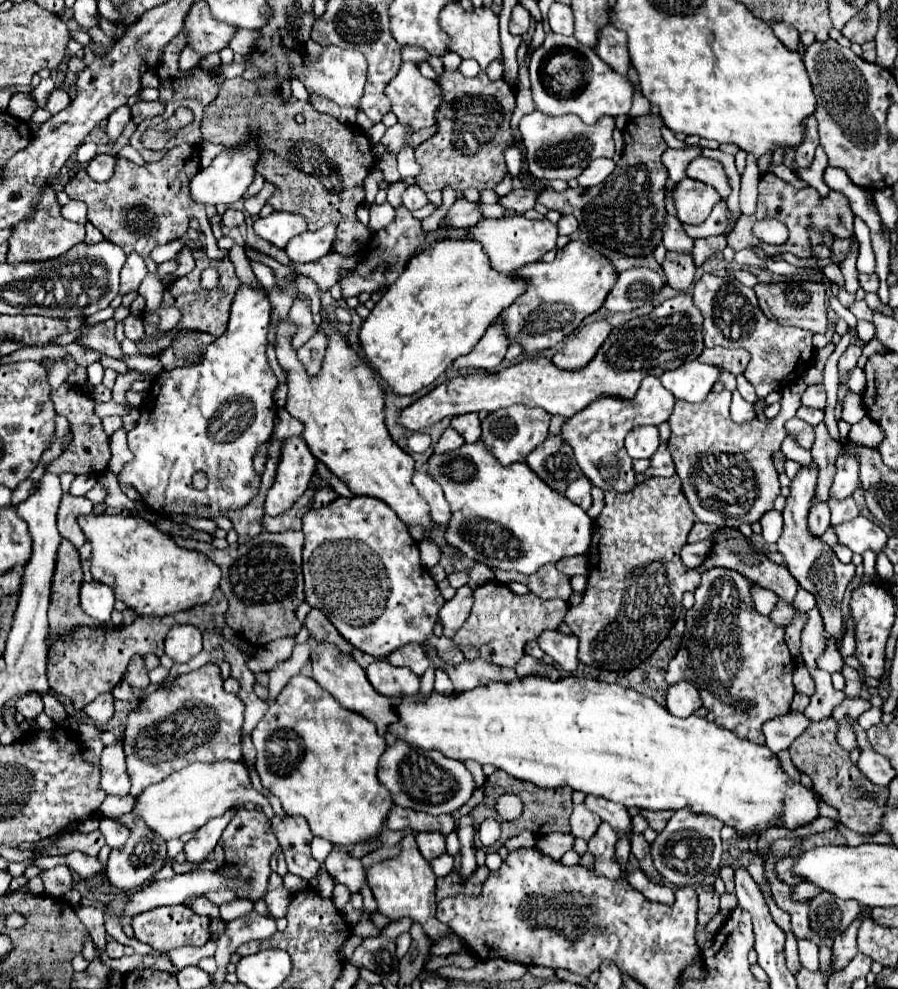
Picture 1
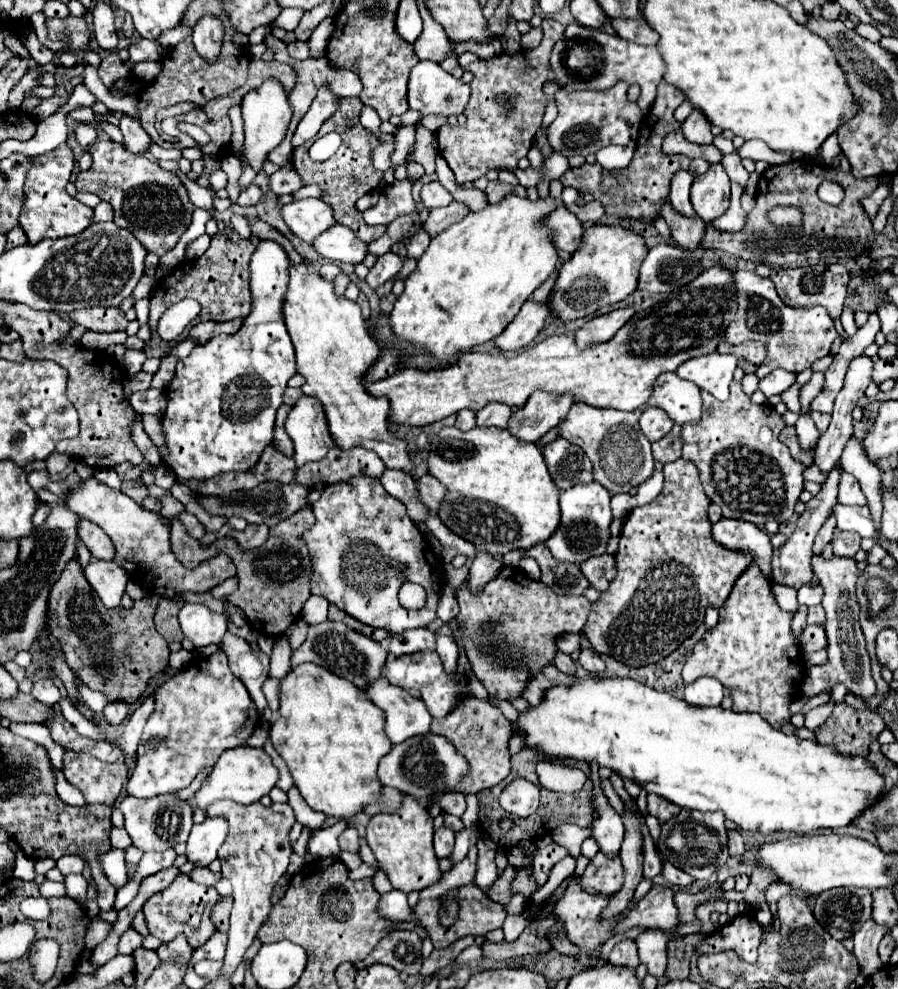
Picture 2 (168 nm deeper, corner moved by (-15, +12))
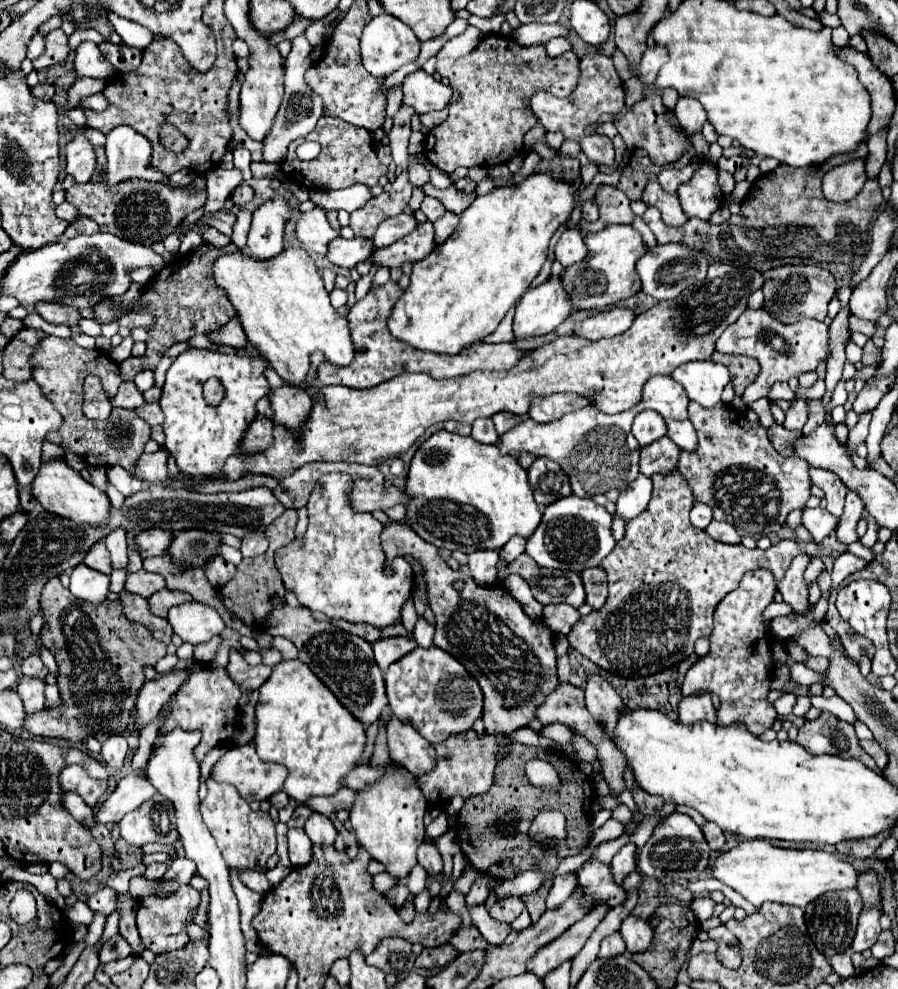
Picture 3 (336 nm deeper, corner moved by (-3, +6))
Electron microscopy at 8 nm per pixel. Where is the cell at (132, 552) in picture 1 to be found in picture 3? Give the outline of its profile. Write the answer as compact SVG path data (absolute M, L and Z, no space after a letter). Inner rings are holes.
M52 459L52 461L42 463L30 489L32 489L34 499L48 513L56 513L60 517L72 519L76 523L86 523L86 525L100 525L102 521L108 519L110 499L106 497L106 493L102 493L100 489L96 489L88 481L84 481L78 471L74 471L72 467L66 465L64 459Z

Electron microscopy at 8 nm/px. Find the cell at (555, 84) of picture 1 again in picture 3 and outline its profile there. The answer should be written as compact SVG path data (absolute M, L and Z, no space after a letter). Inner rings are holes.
M654 45L654 47L648 47L646 53L642 55L642 63L638 65L640 69L640 75L638 79L642 83L654 83L660 67L668 61L668 49L666 47L660 47L660 45Z

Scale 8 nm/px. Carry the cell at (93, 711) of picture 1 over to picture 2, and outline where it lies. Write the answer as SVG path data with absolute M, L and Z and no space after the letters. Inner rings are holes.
M112 701L104 709L104 717L110 723L120 723L120 721L124 721L126 715L128 715L128 705L124 701Z

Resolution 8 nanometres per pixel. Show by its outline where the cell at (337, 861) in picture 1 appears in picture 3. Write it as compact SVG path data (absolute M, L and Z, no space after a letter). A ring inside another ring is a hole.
M312 813L308 817L308 821L304 823L304 831L310 837L310 841L316 845L332 845L336 835L338 835L332 821L320 813Z

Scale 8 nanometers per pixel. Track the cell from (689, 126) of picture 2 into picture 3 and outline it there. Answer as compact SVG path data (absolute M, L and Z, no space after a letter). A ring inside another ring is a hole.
M680 97L674 107L674 115L688 133L700 131L702 125L706 123L706 111L704 107L700 107L700 103L696 103L696 99Z

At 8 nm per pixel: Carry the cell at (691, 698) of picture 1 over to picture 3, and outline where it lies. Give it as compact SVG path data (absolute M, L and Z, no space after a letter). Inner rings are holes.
M692 695L692 697L684 697L680 701L680 721L694 725L698 721L710 721L716 723L716 709L710 701L710 695Z

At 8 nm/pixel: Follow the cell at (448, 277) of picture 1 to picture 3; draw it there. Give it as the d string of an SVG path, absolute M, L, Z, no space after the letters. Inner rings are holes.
M546 171L546 173L534 173L530 177L526 177L520 185L510 185L510 187L496 187L492 193L488 195L482 195L482 197L476 197L472 201L472 205L460 215L460 223L456 227L456 231L452 233L452 237L442 245L442 247L436 247L426 259L414 263L414 271L412 271L412 283L410 287L404 291L404 295L400 297L400 301L396 303L394 311L392 311L392 317L388 319L388 327L390 327L390 333L400 339L400 341L406 341L410 343L412 347L420 349L420 351L432 351L432 353L444 353L444 355L456 355L460 353L464 347L468 347L470 343L476 343L480 341L482 337L490 335L496 331L498 323L502 321L502 317L508 313L508 309L528 291L532 279L538 275L540 267L544 265L546 257L548 257L548 245L550 245L550 239L552 235L556 233L556 229L560 225L564 225L568 219L570 219L570 213L574 209L574 185L570 181L564 181L564 179L558 179L554 177L552 171Z

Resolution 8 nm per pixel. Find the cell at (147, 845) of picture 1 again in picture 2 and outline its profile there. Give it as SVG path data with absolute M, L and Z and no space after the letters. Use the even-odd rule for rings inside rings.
M156 795L152 799L124 797L118 809L124 813L126 831L132 839L132 845L144 853L148 851L160 853L188 839L188 833L192 827L192 807L188 801L178 801L172 795Z

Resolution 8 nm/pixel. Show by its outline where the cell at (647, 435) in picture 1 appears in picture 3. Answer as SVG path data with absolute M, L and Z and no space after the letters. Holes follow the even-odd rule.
M642 411L634 419L632 433L640 445L650 445L650 443L666 437L666 423L664 423L662 415L658 415L656 411Z

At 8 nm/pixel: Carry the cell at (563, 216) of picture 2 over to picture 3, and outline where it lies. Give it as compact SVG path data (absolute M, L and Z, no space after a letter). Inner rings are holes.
M566 229L556 243L556 259L562 263L562 267L580 263L586 257L586 251L588 249L578 229Z

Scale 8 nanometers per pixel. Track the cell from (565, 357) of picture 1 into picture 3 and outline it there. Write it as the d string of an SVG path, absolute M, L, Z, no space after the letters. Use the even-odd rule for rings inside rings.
M614 307L610 311L596 313L584 321L576 323L574 335L590 339L590 341L600 341L604 337L614 337L614 335L624 333L626 329L630 329L634 319L636 319L636 315L632 309Z

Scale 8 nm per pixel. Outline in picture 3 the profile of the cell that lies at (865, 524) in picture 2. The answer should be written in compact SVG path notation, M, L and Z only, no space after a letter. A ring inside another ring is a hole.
M804 507L802 509L802 525L812 533L816 543L820 543L836 527L836 523L838 523L838 519L822 507L816 507L816 509Z

